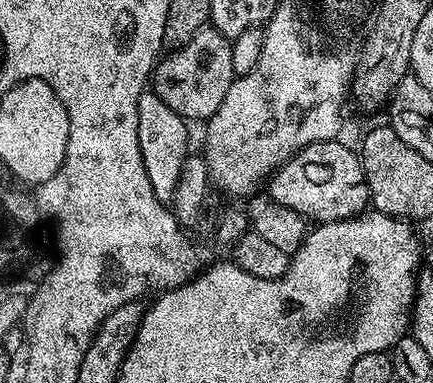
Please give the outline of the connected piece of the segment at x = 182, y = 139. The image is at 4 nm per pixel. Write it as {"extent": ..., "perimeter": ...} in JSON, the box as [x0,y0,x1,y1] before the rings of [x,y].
{"extent":[135,90,189,204],"perimeter":[[[143,90],[141,97],[135,100],[135,142],[141,145],[141,157],[145,161],[145,173],[149,173],[149,185],[153,185],[153,193],[157,193],[157,197],[165,204],[170,204],[175,198],[177,181],[181,177],[183,163],[189,154],[187,127],[188,120],[174,112],[153,90]]]}

